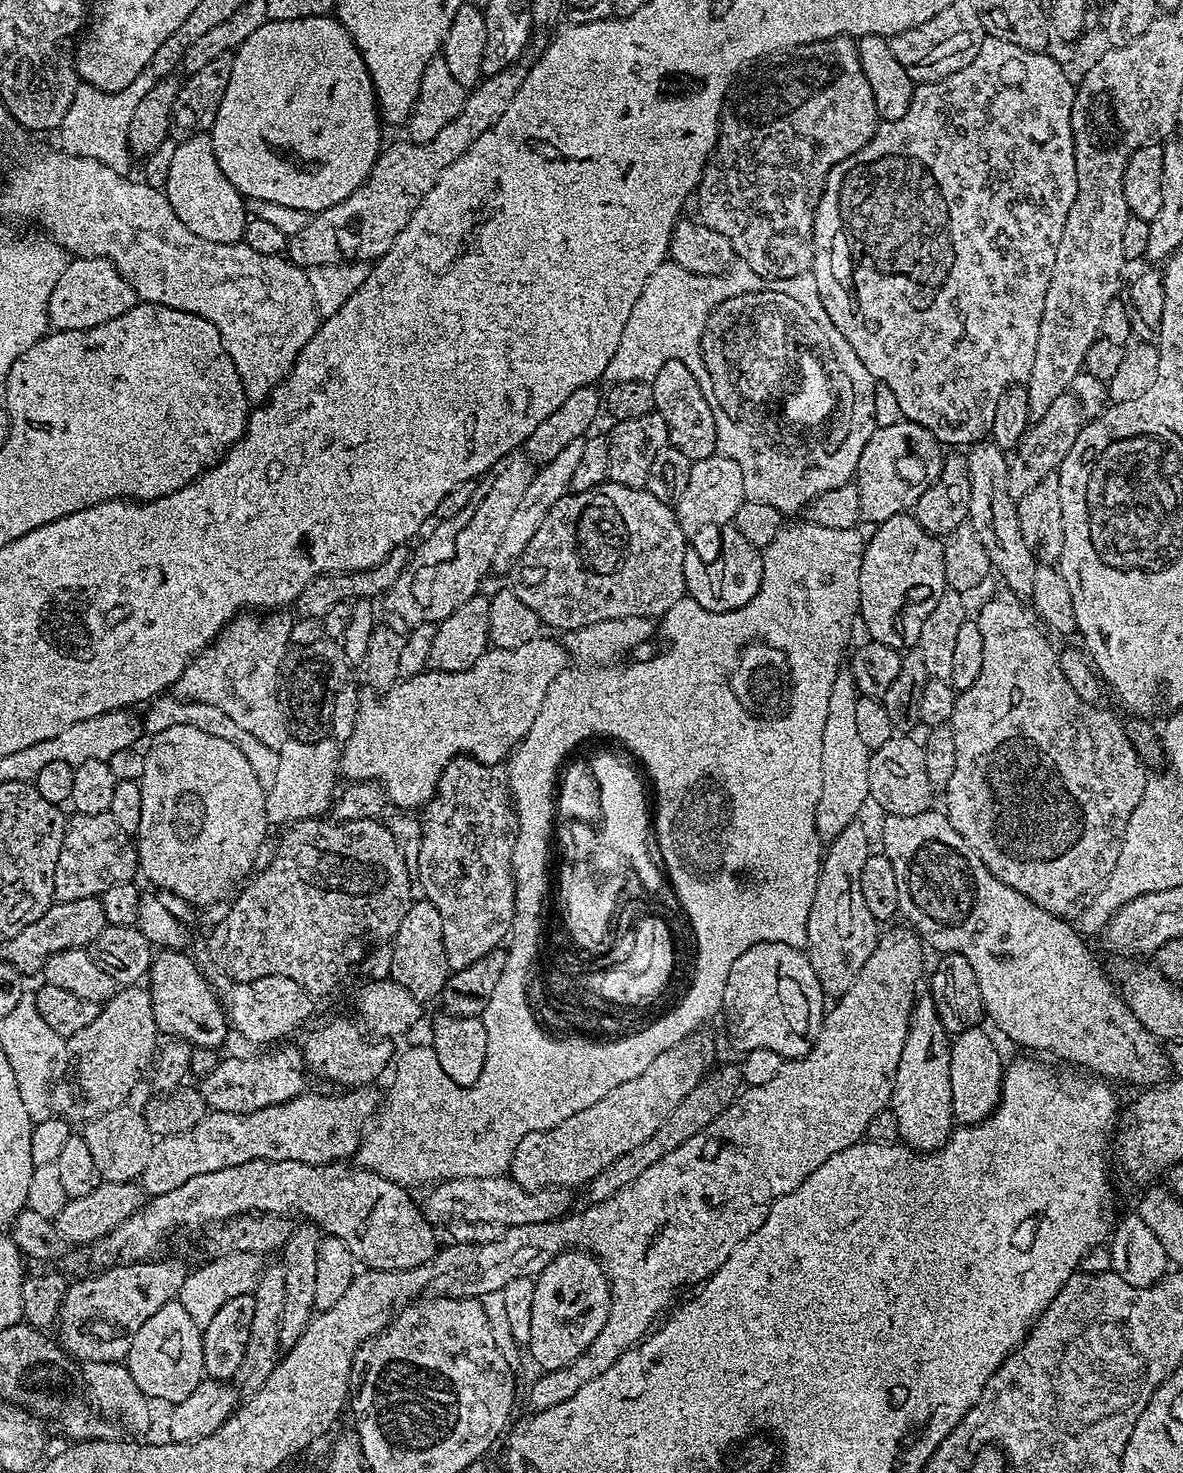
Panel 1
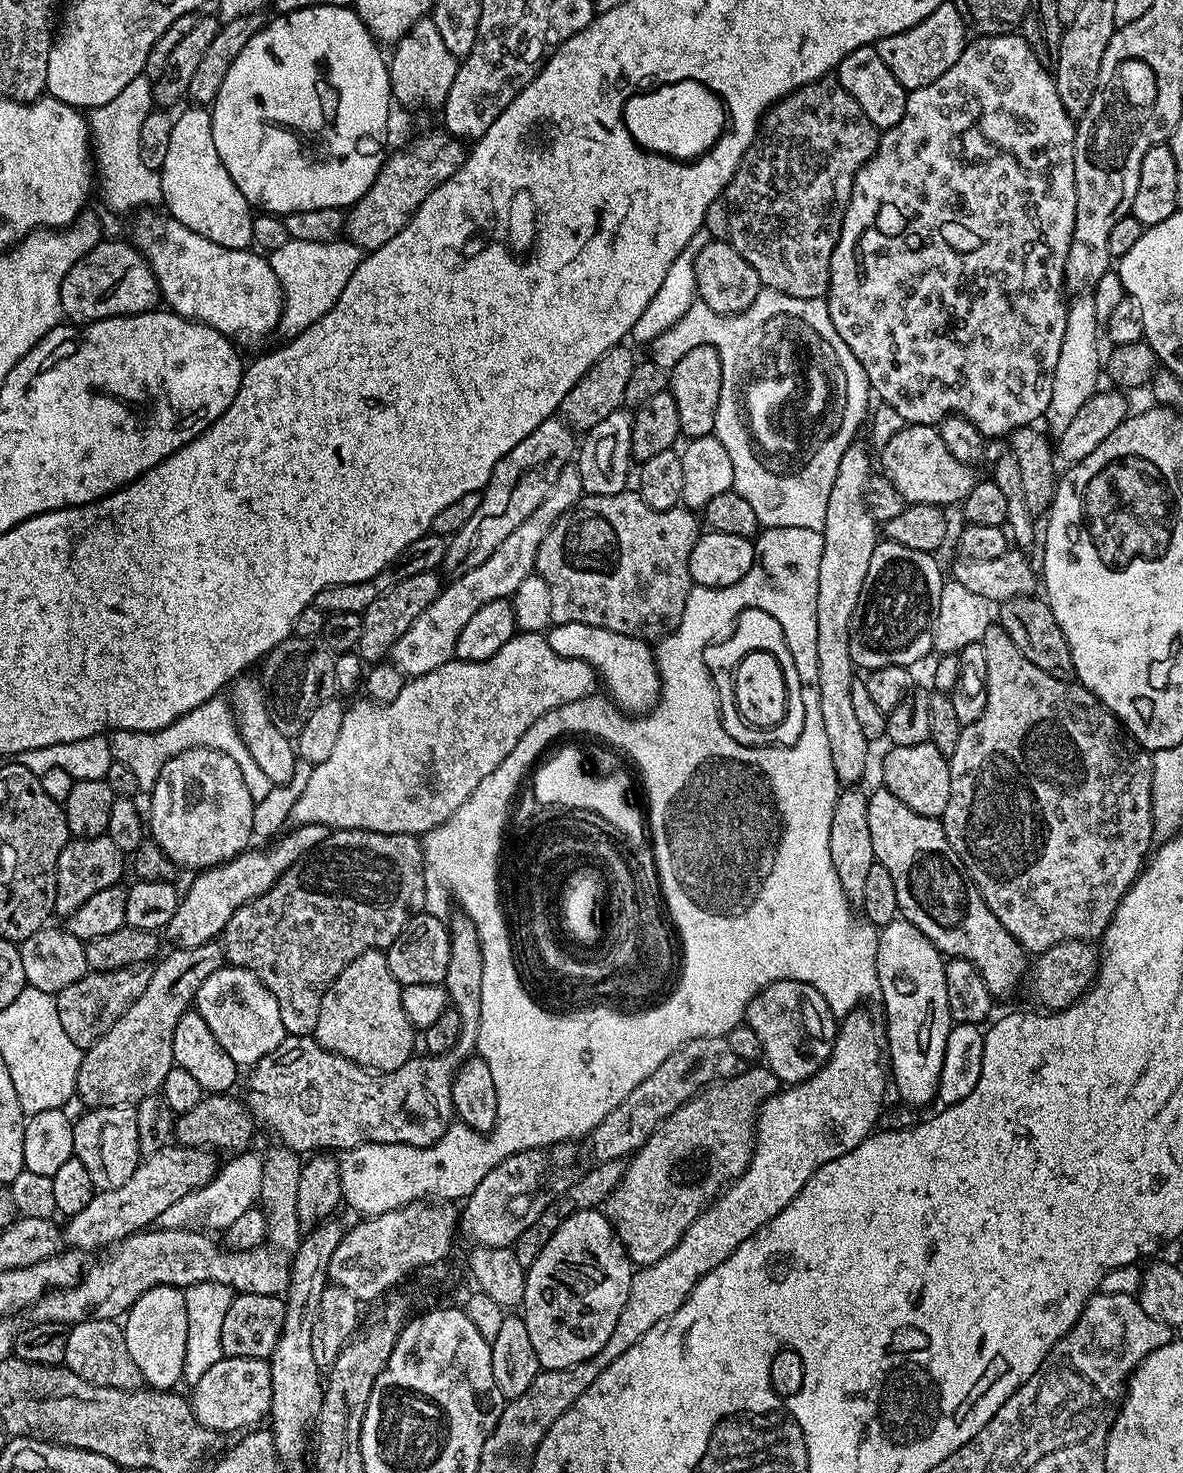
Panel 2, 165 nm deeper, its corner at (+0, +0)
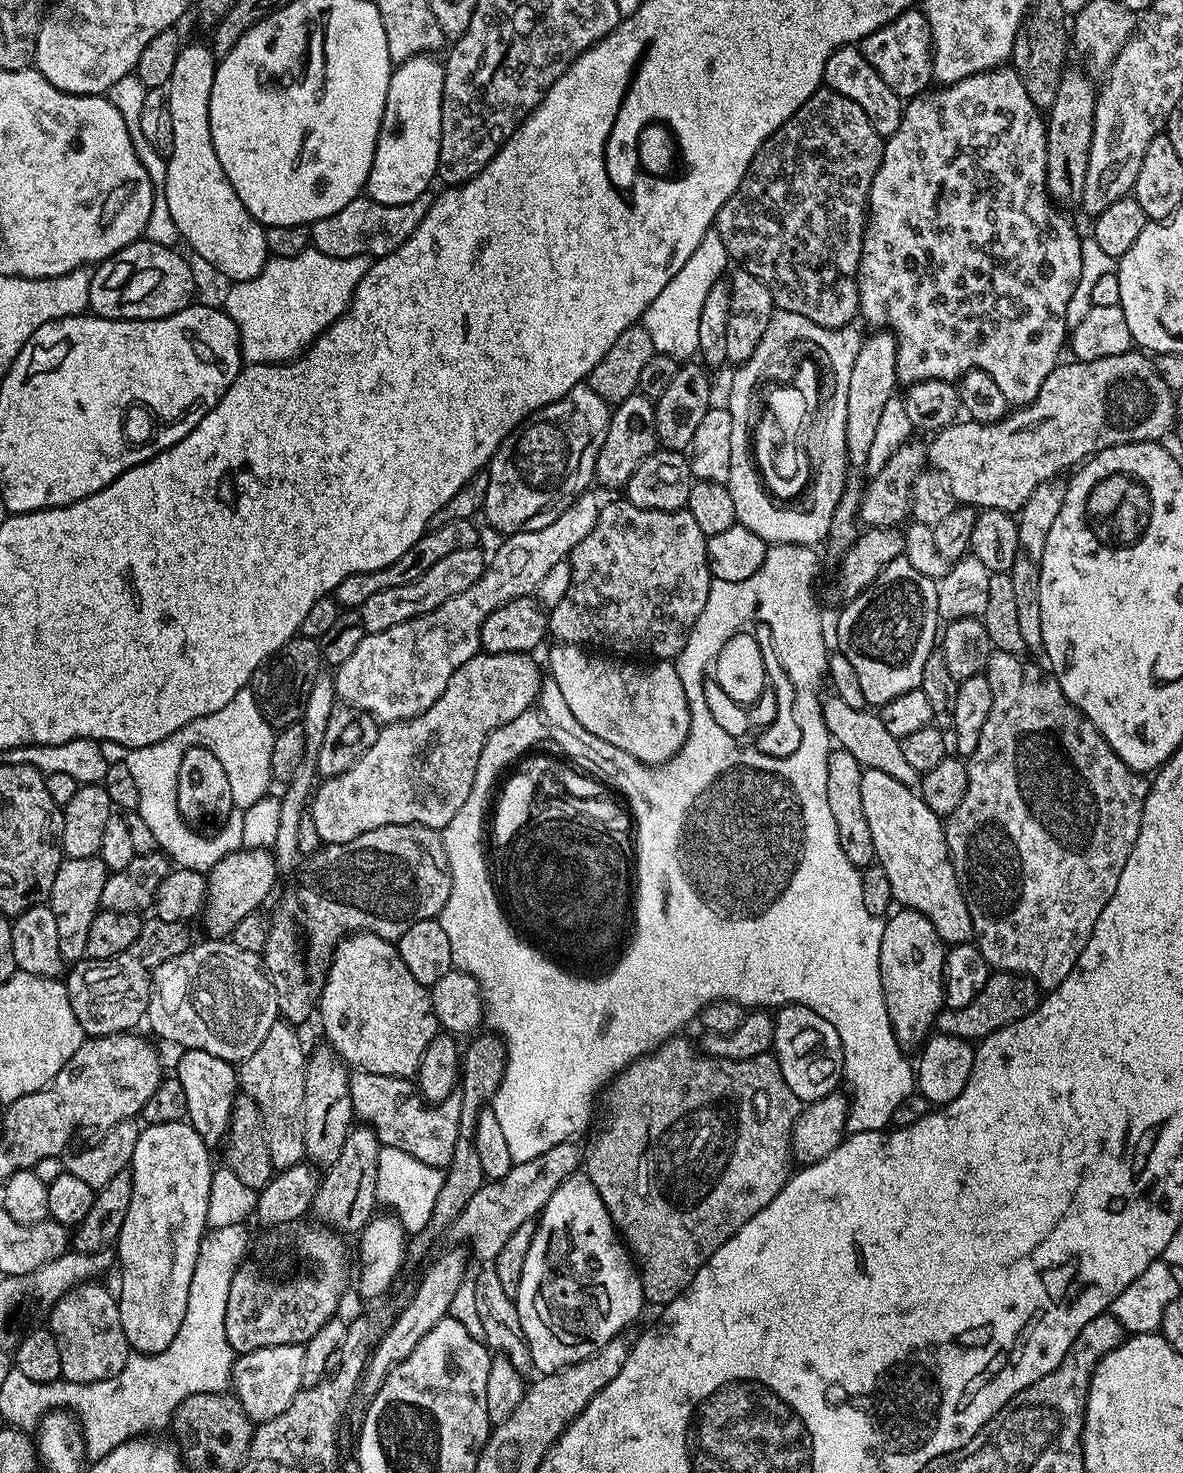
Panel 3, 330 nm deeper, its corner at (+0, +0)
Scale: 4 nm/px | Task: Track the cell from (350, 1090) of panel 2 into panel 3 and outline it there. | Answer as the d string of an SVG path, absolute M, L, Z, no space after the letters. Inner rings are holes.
M356 1070L350 1076L350 1094L355 1119L367 1122L383 1147L402 1150L426 1162L426 1166L447 1169L450 1158L454 1158L454 1142L460 1137L462 1098L459 1091L449 1094L438 1106L429 1106L411 1079Z

